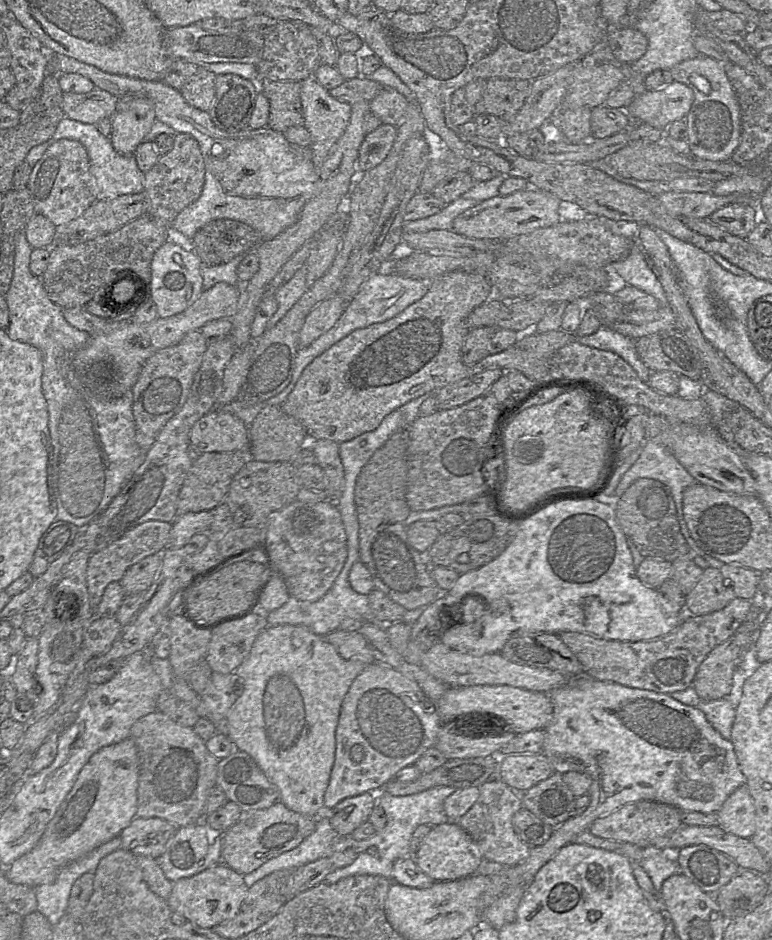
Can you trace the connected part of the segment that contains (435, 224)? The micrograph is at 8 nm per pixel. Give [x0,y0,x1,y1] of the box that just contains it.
[403,197,475,233]

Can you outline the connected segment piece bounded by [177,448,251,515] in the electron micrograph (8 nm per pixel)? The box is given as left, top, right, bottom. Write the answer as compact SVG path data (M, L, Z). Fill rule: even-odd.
M249 451L203 453L193 461L177 499L177 515L211 511L225 500L230 483L243 465L251 459Z

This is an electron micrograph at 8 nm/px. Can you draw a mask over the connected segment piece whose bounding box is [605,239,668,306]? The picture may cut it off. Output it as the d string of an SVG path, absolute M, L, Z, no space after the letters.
M633 239L629 253L621 260L605 266L615 283L626 283L655 297L662 305L668 305L663 287L648 265L648 257Z

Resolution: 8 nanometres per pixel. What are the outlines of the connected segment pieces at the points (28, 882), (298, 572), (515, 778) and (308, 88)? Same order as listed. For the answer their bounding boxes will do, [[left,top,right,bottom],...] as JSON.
[[5,738,138,888],[263,500,347,601],[499,752,554,793],[300,74,352,168]]

